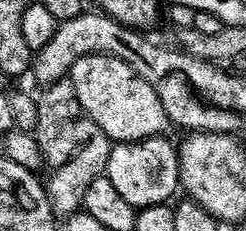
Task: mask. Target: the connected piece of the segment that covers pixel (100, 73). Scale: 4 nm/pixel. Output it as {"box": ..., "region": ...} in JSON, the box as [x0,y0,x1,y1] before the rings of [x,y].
{"box":[69,53,168,142],"region":[[[96,53],[85,55],[73,63],[69,80],[87,117],[93,119],[112,142],[144,141],[146,137],[160,136],[163,128],[168,128],[167,116],[153,87],[121,59]]]}

